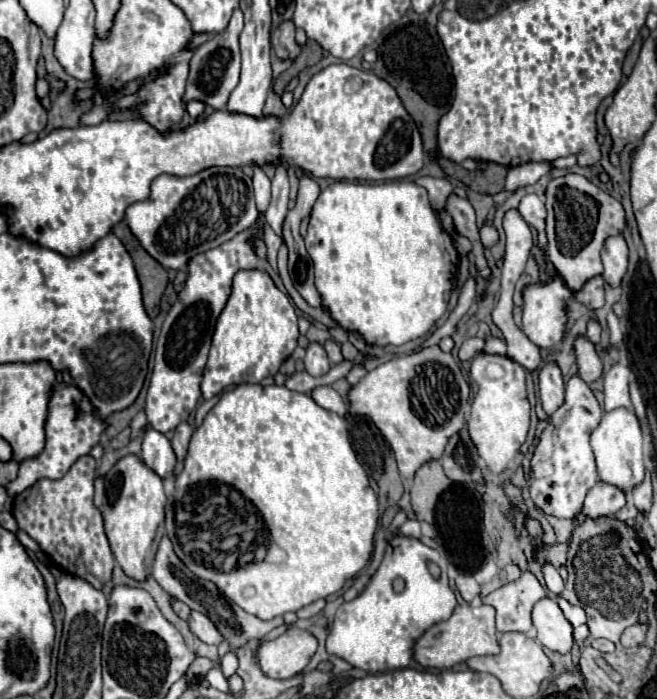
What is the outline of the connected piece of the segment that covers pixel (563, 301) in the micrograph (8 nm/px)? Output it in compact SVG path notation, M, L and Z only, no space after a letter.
M555 271L547 277L549 283L529 283L523 287L523 333L541 349L553 349L565 337L567 329L567 303L573 299L573 291L565 285L563 277Z

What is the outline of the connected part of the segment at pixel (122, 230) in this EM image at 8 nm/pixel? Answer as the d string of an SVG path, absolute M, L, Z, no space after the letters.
M125 221L117 223L113 227L113 233L119 235L119 239L127 247L127 251L129 251L133 263L135 263L137 277L139 277L141 289L143 289L143 305L145 305L145 311L147 311L147 315L151 319L155 319L157 313L159 313L161 295L163 295L163 291L165 291L165 287L169 283L167 271L159 263L155 263L155 259L151 259L151 255L147 255L147 251L143 251L143 247L131 235L129 227L125 225Z

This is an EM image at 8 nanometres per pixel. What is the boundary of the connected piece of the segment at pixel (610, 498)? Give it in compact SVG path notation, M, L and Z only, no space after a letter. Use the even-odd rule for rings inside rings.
M597 481L595 487L587 493L579 519L585 519L587 515L591 515L591 517L615 515L625 503L627 503L627 495L623 489L609 485L605 481Z

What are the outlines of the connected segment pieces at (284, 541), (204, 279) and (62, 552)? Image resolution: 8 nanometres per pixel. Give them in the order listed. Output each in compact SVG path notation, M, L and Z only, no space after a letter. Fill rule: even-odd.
M241 383L233 391L225 391L215 407L205 415L201 427L195 429L181 475L175 479L175 495L165 507L165 529L177 557L201 579L213 581L233 603L259 619L273 619L287 611L299 611L319 597L337 593L347 579L355 577L373 553L373 537L379 525L379 503L369 485L369 477L349 443L349 433L343 417L319 407L311 395L291 391L281 385L251 385Z
M249 231L235 235L235 239L203 255L197 255L187 265L189 279L185 281L177 303L169 309L155 347L155 367L151 373L145 405L147 421L153 429L161 433L173 431L195 411L201 397L199 385L207 363L211 335L215 331L215 319L219 317L219 311L223 311L223 303L227 303L227 295L231 293L231 279L235 271L251 269L257 265L259 259L251 247Z
M85 455L67 471L63 479L41 479L13 499L13 517L17 525L39 543L47 557L59 565L59 569L69 575L87 579L93 587L101 589L111 581L115 559L103 531L101 513L93 505L95 467L95 459Z

